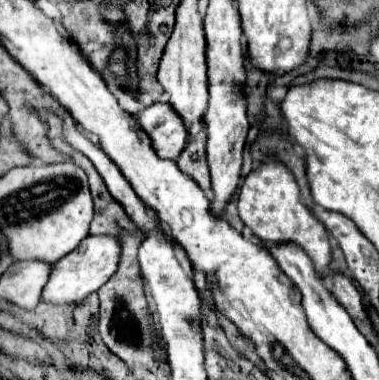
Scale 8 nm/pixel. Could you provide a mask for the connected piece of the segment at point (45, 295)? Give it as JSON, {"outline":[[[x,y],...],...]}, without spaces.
{"outline":[[[88,234],[76,250],[72,250],[70,254],[66,254],[62,260],[58,260],[54,264],[54,270],[50,274],[50,282],[46,284],[44,292],[42,292],[42,300],[46,302],[54,302],[54,304],[78,304],[82,302],[88,294],[96,292],[102,284],[106,284],[106,280],[110,280],[110,276],[118,270],[118,262],[120,262],[120,240],[116,236],[92,236]]]}

